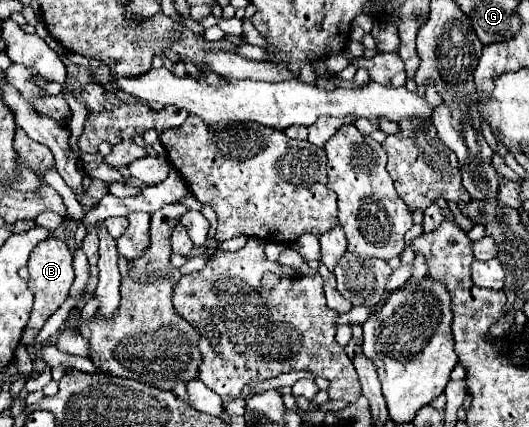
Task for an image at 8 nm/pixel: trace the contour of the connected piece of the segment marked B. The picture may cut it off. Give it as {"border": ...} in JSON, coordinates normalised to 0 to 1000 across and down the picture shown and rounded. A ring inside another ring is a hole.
{"border":[[[93,557],[78,571],[70,571],[55,600],[51,614],[55,628],[55,679],[66,689],[66,712],[62,712],[62,731],[59,731],[59,749],[55,749],[55,768],[81,768],[81,759],[89,754],[89,745],[123,707],[123,698],[130,693],[130,674],[138,665],[138,595],[127,576],[123,562],[115,557]]]}

